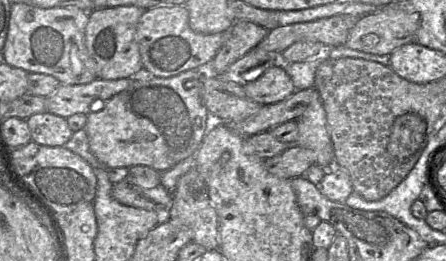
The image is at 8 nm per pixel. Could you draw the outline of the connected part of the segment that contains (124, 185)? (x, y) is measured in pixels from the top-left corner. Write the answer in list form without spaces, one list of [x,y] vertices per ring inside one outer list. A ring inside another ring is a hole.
[[[130,176],[113,185],[112,195],[125,206],[151,211],[169,210],[173,199],[162,184],[146,189],[136,184]]]

